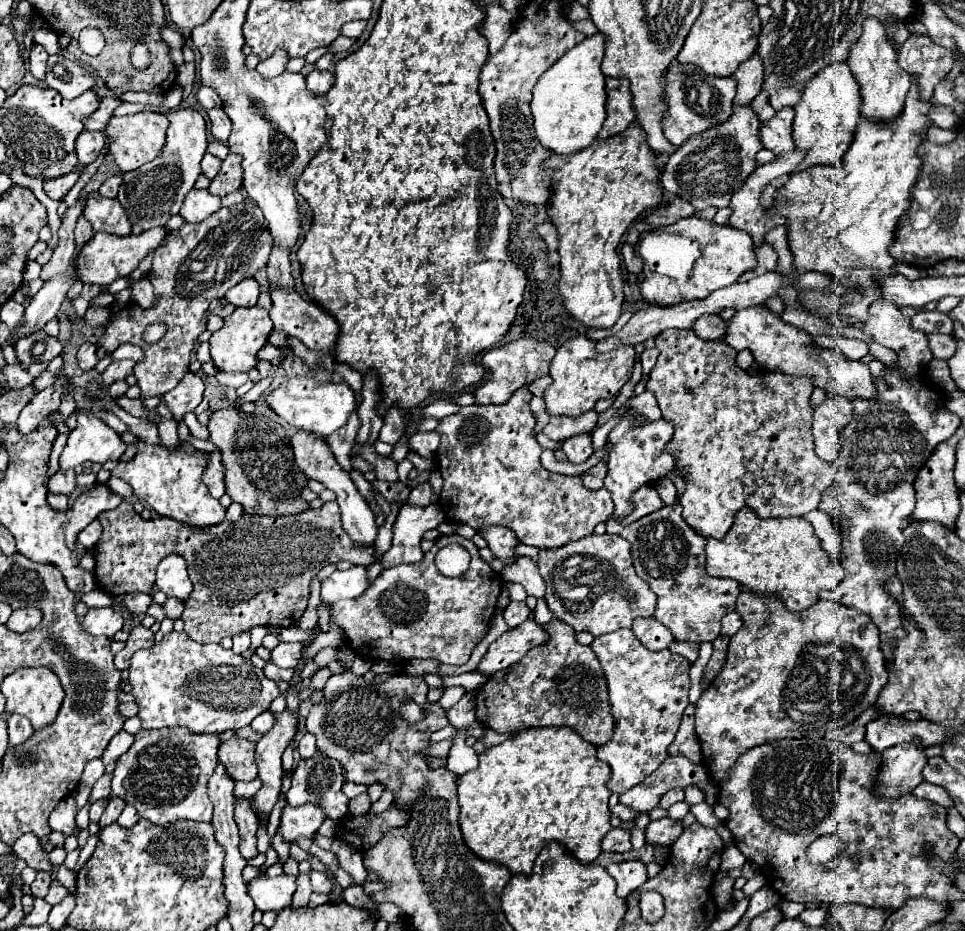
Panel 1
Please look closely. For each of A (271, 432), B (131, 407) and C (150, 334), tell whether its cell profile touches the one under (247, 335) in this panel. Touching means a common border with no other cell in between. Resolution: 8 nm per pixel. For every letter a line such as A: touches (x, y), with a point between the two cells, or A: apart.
A: apart
B: apart
C: apart

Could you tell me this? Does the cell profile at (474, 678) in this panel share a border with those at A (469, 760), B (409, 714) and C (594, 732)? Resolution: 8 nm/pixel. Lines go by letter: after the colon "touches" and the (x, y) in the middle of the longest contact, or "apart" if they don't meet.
A: apart
B: apart
C: touches (482, 685)

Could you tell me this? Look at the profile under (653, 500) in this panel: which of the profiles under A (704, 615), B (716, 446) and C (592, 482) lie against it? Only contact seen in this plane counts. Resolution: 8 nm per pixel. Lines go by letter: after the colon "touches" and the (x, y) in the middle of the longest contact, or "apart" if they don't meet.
A: touches (639, 518)
B: apart
C: apart

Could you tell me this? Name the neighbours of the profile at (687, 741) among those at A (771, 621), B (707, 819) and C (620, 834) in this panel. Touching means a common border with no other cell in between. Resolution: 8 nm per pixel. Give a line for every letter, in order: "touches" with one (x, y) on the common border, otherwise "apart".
A: touches (696, 733)
B: apart
C: apart

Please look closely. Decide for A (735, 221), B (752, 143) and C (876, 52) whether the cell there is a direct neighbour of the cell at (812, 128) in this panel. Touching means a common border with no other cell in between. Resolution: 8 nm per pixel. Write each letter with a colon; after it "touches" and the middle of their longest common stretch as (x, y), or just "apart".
A: touches (801, 160)
B: apart
C: touches (858, 86)

